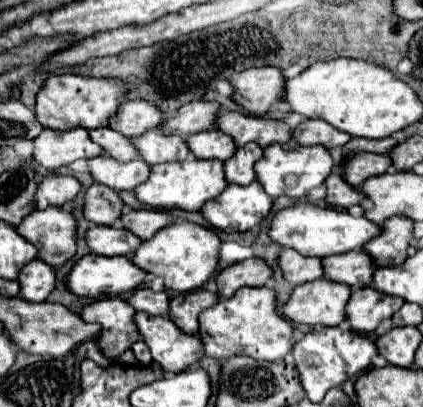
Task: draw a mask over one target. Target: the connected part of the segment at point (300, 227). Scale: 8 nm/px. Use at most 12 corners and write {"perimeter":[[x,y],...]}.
{"perimeter":[[298,202],[268,236],[302,256],[360,250],[380,226],[346,210]]}

